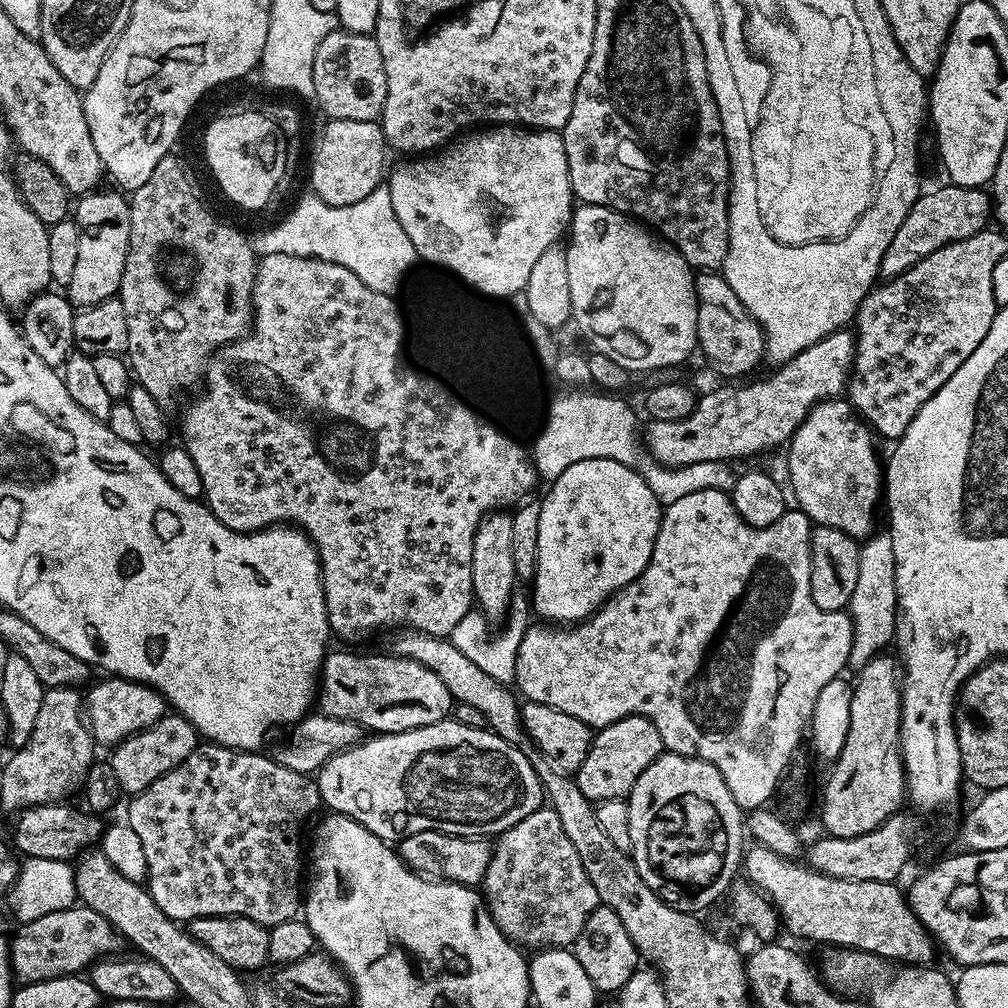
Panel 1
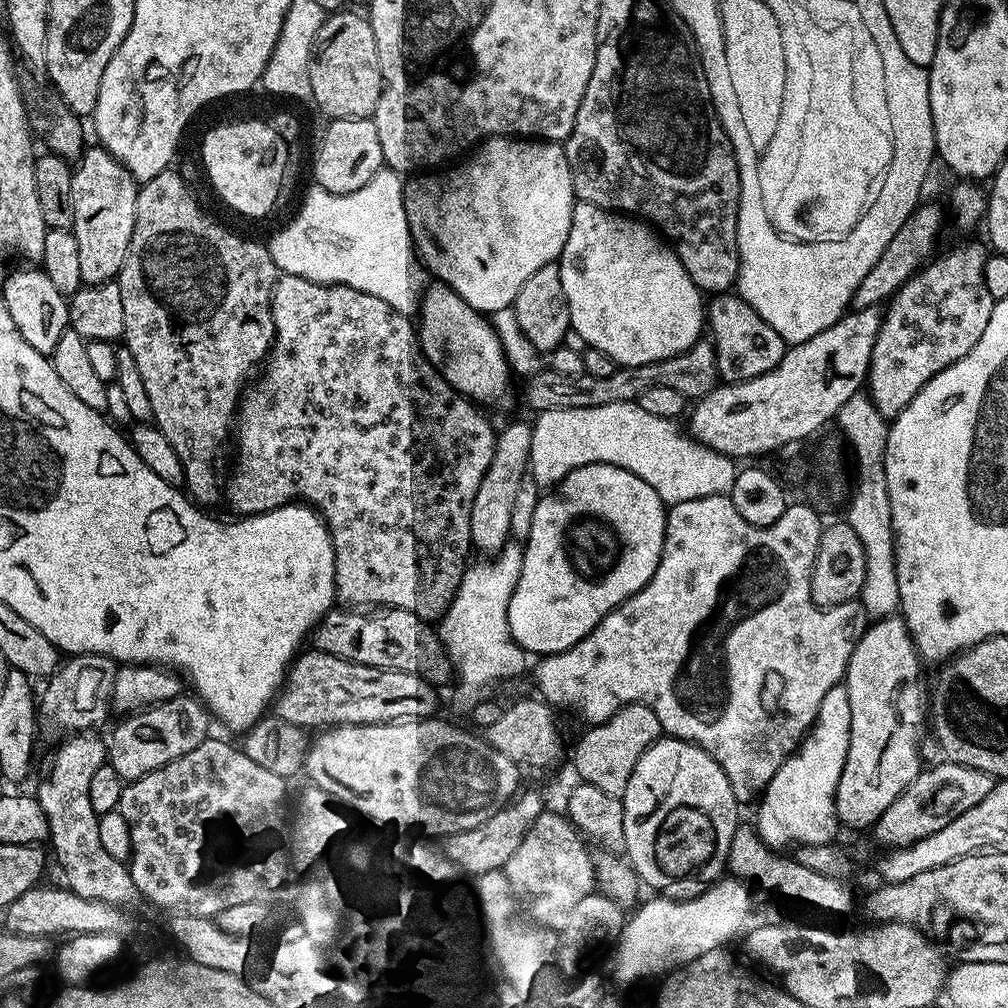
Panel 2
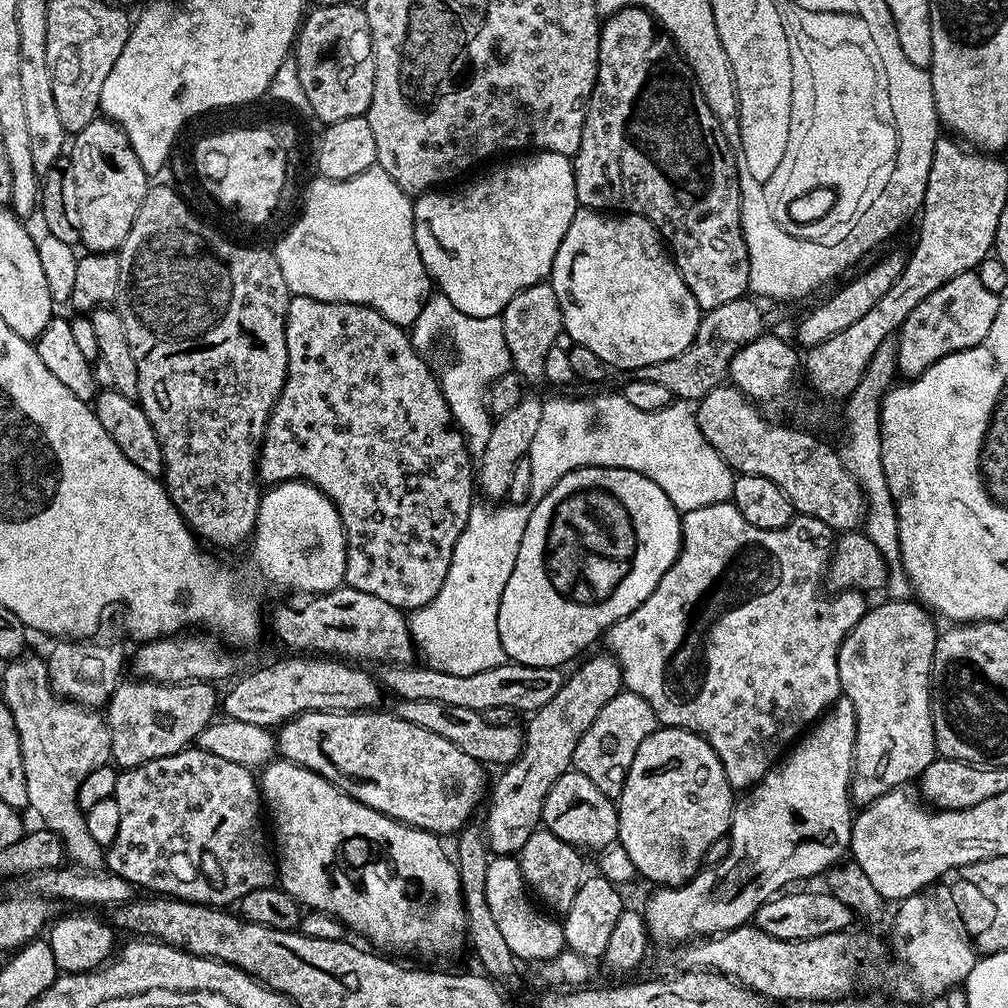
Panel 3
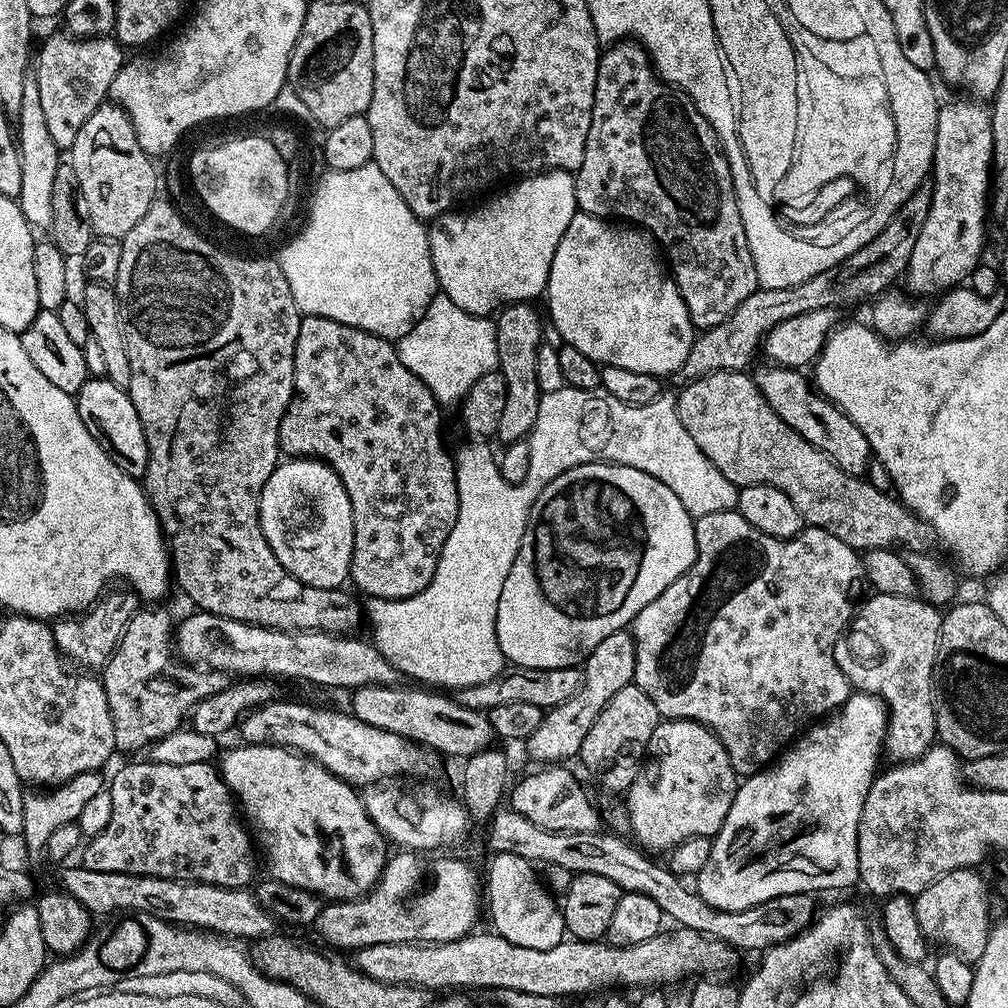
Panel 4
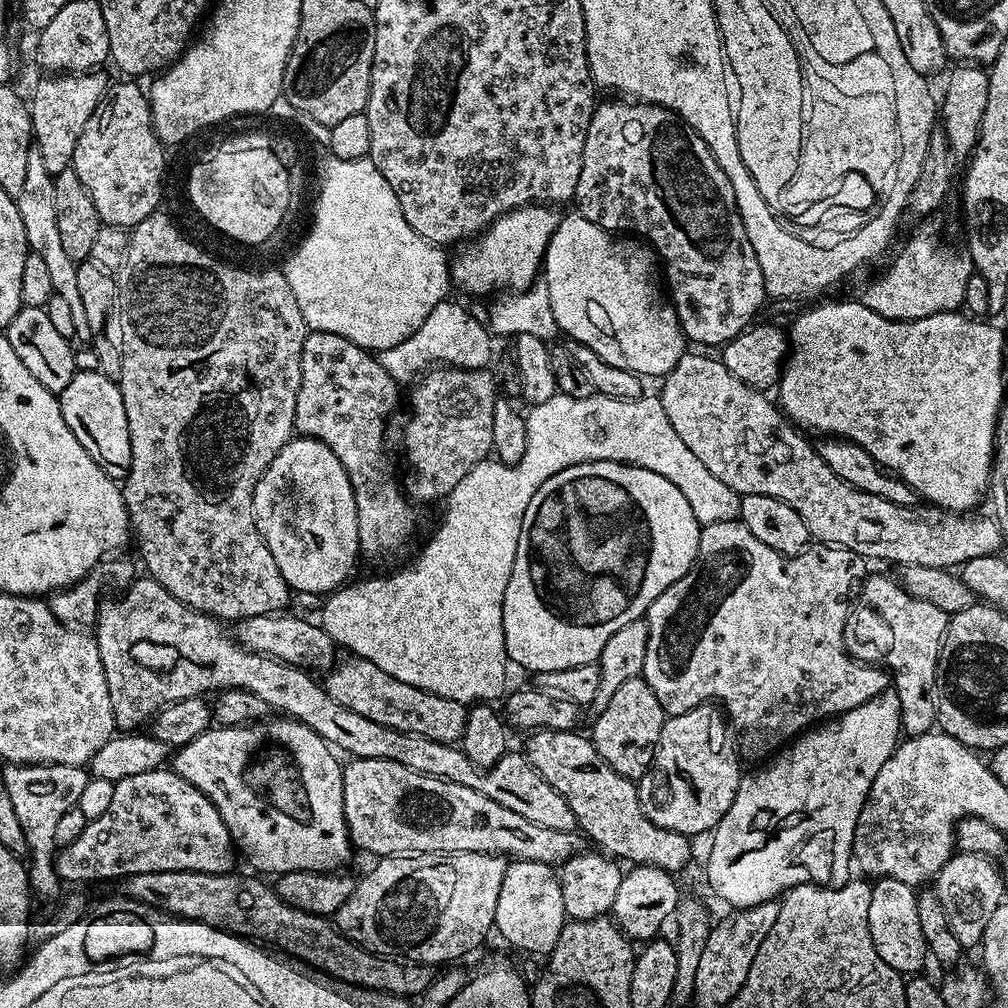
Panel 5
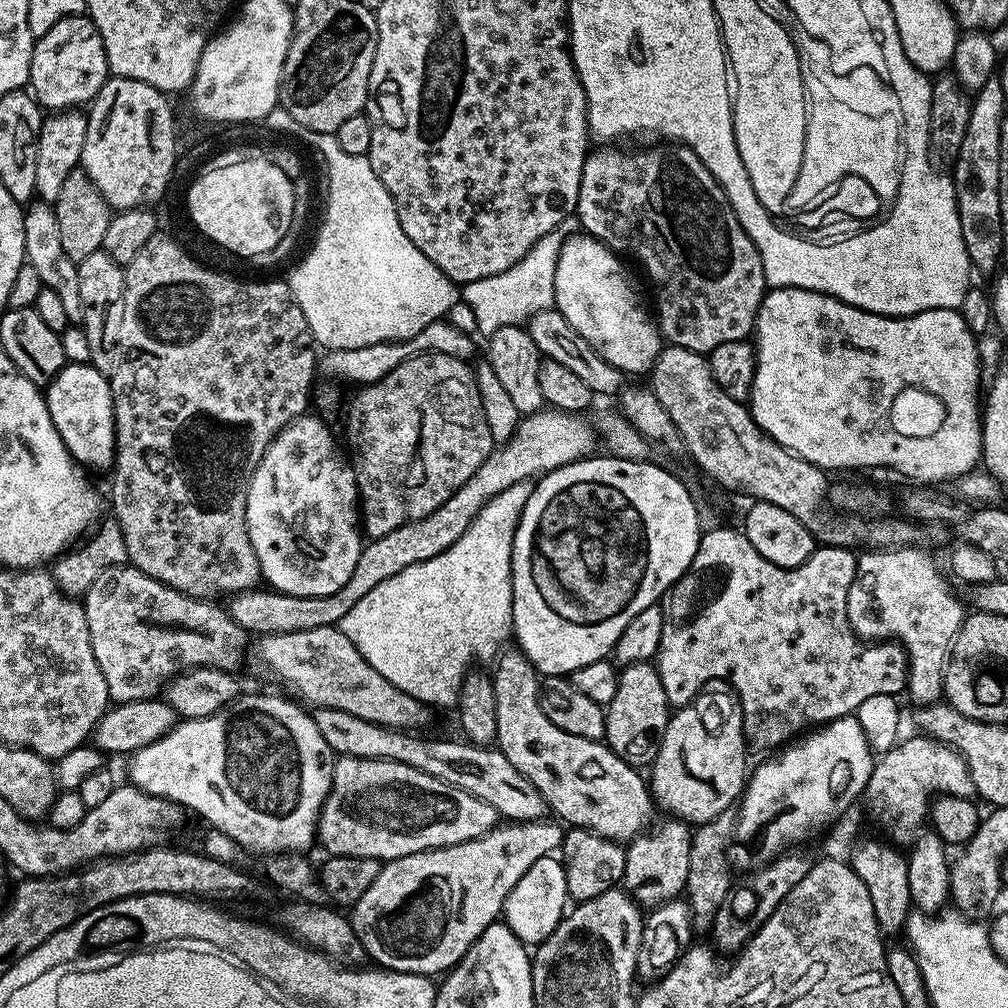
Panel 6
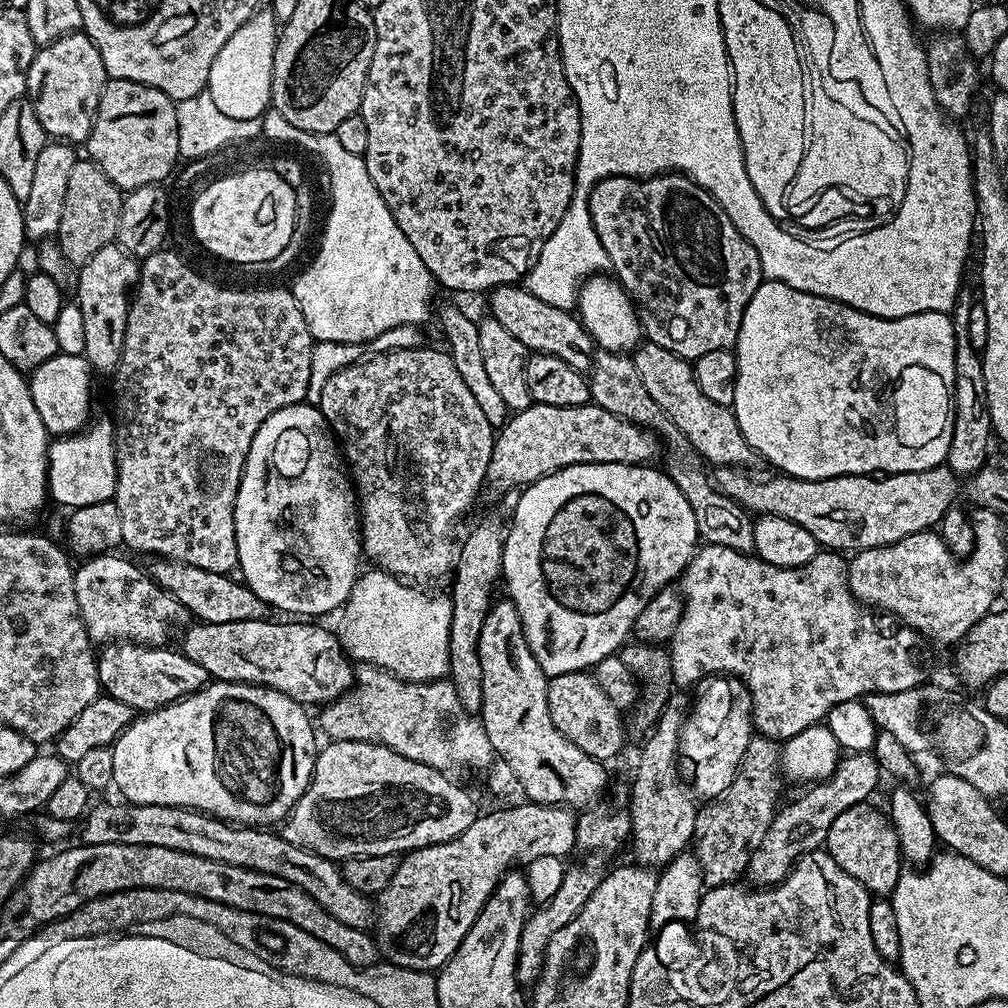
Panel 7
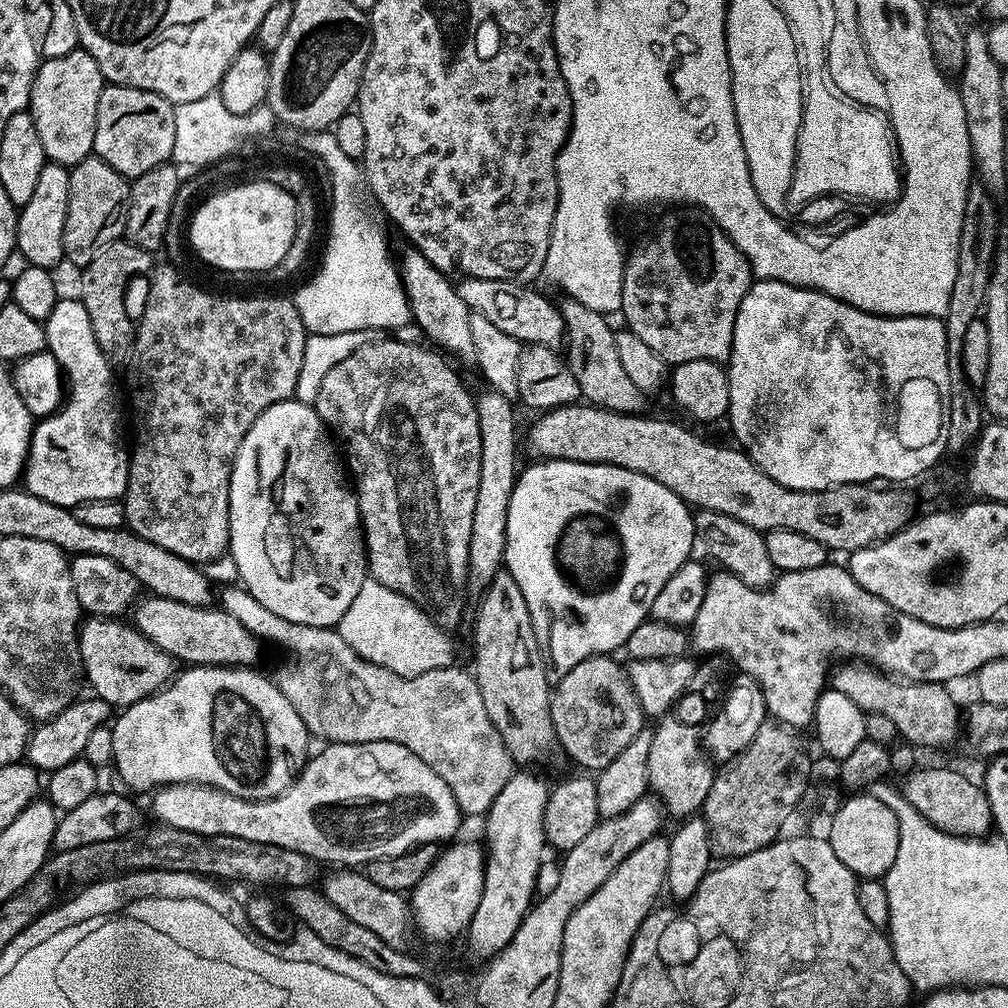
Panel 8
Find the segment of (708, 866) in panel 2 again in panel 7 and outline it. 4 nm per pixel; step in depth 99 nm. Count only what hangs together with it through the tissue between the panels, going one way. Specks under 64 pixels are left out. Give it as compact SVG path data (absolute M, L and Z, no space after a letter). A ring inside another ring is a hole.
M727 674L709 675L700 690L700 697L697 698L692 713L687 713L684 729L680 731L680 770L690 781L690 787L697 797L711 798L722 794L726 786L730 786L730 782L736 777L736 769L740 767L746 754L746 746L753 738L752 695L737 676Z

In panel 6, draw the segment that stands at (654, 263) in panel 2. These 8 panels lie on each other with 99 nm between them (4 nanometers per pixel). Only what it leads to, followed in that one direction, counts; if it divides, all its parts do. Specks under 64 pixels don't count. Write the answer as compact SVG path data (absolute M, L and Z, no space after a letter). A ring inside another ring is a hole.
M587 234L580 236L569 235L560 246L560 254L556 258L556 274L554 276L554 290L556 291L556 311L586 338L588 345L599 356L606 358L610 366L614 366L625 374L631 372L647 373L655 360L660 357L662 337L653 313L644 309L636 288L632 285L632 276L624 269L625 261L612 249L607 248L601 240Z

